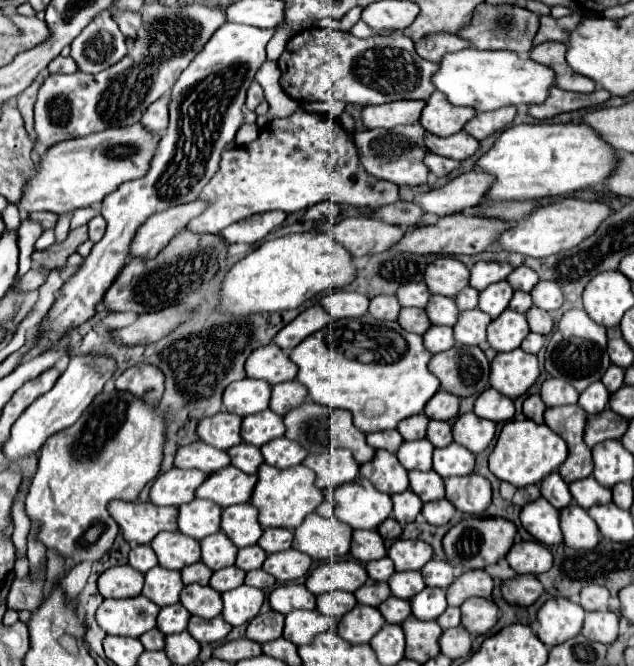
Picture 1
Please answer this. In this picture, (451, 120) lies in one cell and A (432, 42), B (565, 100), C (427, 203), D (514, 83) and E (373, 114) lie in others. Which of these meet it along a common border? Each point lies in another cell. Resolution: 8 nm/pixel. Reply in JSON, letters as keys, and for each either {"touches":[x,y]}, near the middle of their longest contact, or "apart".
{"A":"apart","B":"apart","C":"apart","D":{"touches":[456,105]},"E":{"touches":[421,111]}}

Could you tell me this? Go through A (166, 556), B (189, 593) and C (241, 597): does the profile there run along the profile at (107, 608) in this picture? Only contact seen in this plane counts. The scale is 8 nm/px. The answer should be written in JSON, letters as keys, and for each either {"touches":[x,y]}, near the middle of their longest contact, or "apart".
{"A":"apart","B":"apart","C":"apart"}

